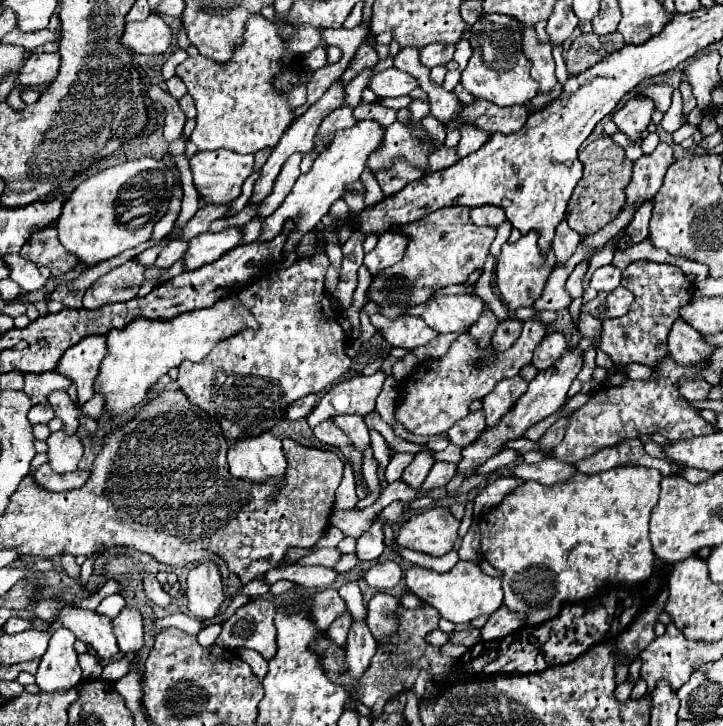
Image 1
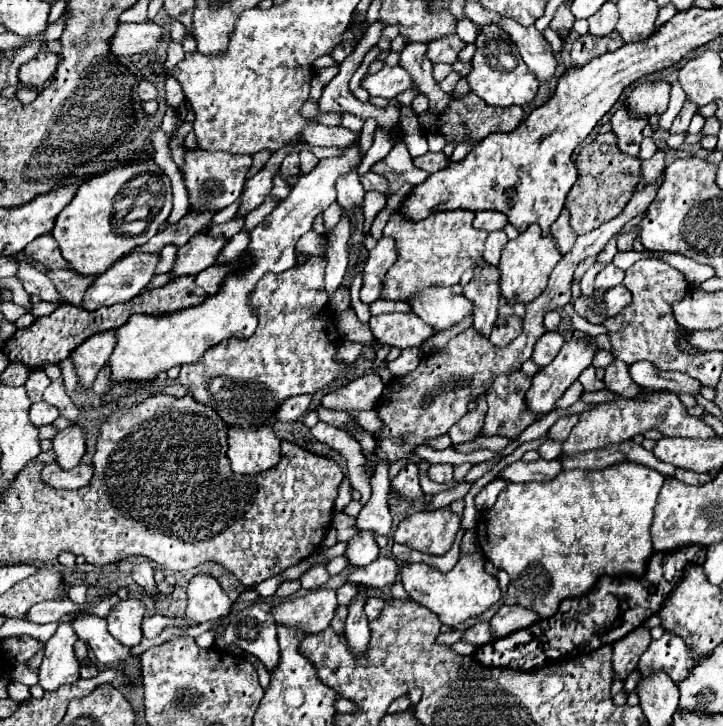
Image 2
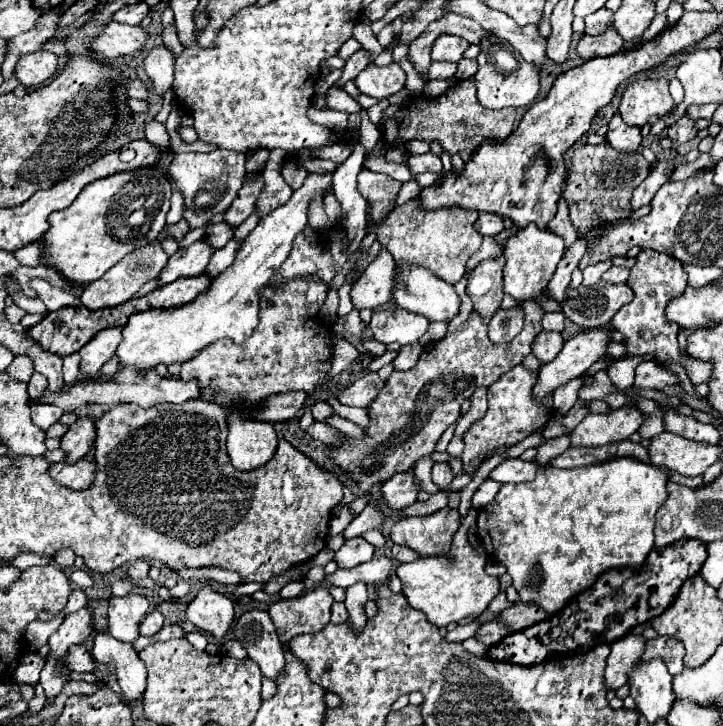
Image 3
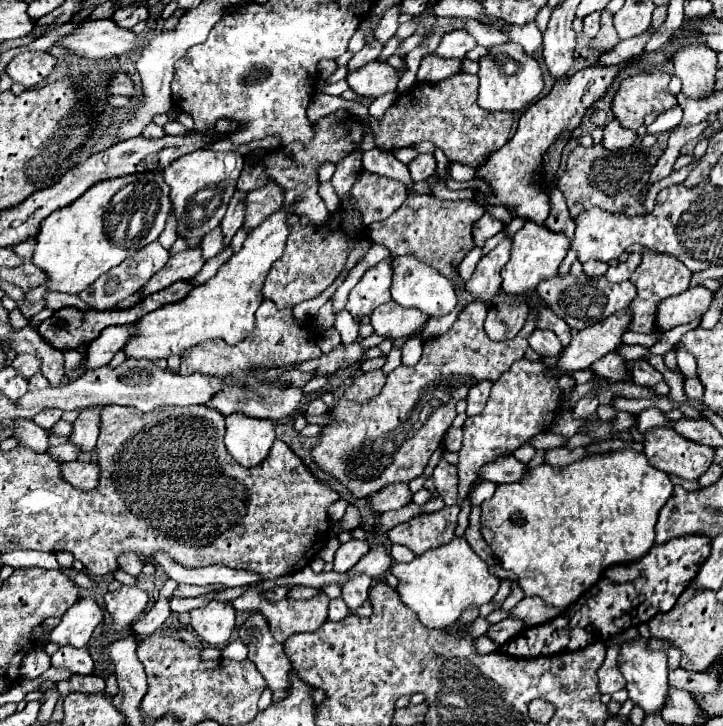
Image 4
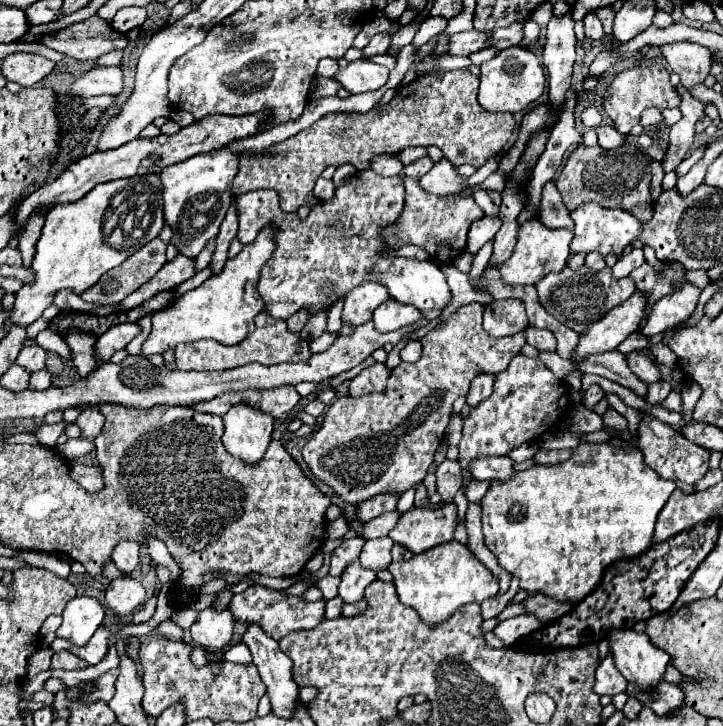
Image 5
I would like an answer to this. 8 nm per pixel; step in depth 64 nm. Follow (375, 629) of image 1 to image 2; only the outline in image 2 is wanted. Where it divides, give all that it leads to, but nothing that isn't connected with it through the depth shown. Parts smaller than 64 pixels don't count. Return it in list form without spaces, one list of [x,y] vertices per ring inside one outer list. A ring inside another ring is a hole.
[[[368,598],[368,604],[364,606],[364,612],[366,612],[368,620],[374,620],[374,616],[380,614],[380,608],[384,608],[384,600],[382,598]]]

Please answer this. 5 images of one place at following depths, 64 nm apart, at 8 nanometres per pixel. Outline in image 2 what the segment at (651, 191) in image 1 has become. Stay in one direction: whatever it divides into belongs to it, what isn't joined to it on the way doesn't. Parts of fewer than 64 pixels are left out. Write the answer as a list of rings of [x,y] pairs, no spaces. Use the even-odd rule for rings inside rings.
[[[660,150],[650,160],[642,160],[642,180],[636,188],[642,188],[642,184],[646,184],[648,180],[656,180],[656,176],[660,176],[660,172],[664,170],[664,160],[666,154]]]

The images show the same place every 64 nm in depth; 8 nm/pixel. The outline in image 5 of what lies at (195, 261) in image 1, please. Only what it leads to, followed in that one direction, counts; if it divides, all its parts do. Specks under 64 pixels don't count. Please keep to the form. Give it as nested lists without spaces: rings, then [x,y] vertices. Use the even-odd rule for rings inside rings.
[[[176,256],[172,262],[164,264],[152,280],[148,280],[136,292],[132,292],[130,296],[126,296],[118,304],[118,310],[132,310],[132,308],[144,304],[146,300],[150,300],[152,296],[156,296],[158,292],[174,290],[184,280],[192,278],[192,274],[194,274],[194,260],[188,260],[186,256]]]

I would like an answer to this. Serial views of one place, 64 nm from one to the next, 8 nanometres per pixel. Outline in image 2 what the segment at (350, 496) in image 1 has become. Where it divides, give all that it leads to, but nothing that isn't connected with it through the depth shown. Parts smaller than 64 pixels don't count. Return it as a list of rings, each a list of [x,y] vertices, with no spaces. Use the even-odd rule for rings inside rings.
[[[344,478],[340,492],[338,492],[338,498],[336,498],[336,512],[342,512],[348,502],[350,502],[350,482],[348,482],[348,478]]]

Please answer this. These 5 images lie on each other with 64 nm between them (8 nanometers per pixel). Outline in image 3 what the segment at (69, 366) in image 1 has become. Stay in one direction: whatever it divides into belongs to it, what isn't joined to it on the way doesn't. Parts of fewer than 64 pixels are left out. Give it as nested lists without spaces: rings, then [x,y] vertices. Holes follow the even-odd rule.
[[[108,328],[98,332],[82,350],[82,362],[80,362],[80,370],[84,376],[92,376],[96,374],[116,352],[118,344],[122,342],[122,330],[120,328]]]

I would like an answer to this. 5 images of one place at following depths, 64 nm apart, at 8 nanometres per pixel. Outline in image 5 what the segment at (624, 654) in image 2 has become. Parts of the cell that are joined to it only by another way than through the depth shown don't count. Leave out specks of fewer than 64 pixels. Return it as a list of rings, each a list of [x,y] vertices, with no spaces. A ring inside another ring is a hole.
[[[608,654],[596,670],[596,682],[594,682],[592,690],[598,696],[602,696],[602,694],[616,696],[626,690],[626,684],[628,684],[626,678],[620,676],[620,672],[616,672],[616,666],[612,664],[612,654]]]

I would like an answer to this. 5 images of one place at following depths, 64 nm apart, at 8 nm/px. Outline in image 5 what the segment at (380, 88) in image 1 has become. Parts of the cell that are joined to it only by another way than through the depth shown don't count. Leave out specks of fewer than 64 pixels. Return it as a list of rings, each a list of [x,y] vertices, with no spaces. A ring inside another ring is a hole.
[[[354,60],[348,62],[346,68],[338,70],[334,74],[334,80],[350,94],[372,92],[382,88],[388,82],[388,68],[378,66],[370,60]]]

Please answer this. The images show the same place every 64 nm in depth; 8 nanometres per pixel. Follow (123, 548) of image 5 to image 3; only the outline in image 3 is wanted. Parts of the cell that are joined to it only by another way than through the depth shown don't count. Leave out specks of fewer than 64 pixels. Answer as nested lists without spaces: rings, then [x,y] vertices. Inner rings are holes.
[[[136,560],[128,566],[128,576],[134,578],[134,580],[144,580],[148,578],[148,562],[144,560]]]

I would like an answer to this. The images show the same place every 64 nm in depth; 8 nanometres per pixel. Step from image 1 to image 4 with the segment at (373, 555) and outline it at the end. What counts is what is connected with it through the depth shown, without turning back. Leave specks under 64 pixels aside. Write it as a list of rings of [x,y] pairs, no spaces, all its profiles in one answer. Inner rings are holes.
[[[348,540],[340,544],[334,556],[334,572],[348,572],[362,556],[368,552],[370,544],[366,540]]]

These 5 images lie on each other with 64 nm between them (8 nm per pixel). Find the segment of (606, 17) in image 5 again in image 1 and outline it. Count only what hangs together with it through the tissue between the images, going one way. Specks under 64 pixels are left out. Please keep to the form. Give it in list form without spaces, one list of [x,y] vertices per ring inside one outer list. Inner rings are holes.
[[[594,32],[580,34],[566,52],[568,74],[584,72],[584,68],[604,60],[608,54],[620,50],[622,46],[624,46],[624,38],[620,36],[620,32],[612,32],[608,36],[598,36]]]

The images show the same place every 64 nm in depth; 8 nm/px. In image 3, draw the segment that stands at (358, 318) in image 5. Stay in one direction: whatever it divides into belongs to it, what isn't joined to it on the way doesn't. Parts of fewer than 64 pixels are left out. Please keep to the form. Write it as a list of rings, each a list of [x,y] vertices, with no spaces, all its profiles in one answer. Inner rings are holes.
[[[382,248],[378,258],[364,270],[360,280],[352,286],[350,300],[354,304],[354,310],[364,308],[378,308],[392,300],[392,282],[394,282],[394,270],[396,262],[392,254]]]

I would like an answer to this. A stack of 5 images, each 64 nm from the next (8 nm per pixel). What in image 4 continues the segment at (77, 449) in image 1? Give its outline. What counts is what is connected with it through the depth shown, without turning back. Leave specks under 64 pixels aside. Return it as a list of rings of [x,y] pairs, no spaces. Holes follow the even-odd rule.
[[[94,408],[82,410],[80,416],[74,422],[74,432],[70,436],[70,442],[82,446],[84,452],[94,450],[96,446],[96,438],[100,432],[100,414]]]

